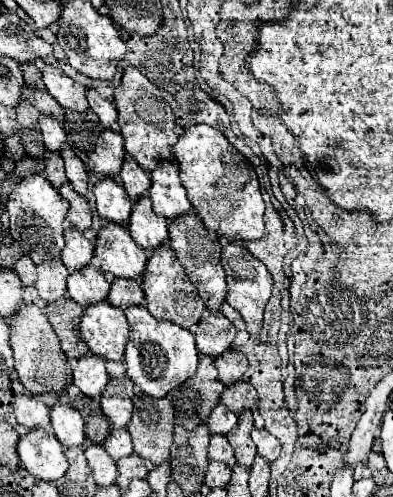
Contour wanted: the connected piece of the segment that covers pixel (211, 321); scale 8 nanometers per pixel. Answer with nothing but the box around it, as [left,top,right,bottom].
[195,308,235,358]

